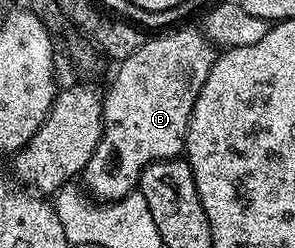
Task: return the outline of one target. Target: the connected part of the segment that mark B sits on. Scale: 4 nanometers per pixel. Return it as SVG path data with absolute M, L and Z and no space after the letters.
M172 29L170 32L163 32L160 38L148 37L141 44L141 48L137 48L137 52L133 52L133 56L129 56L125 61L118 63L117 69L119 71L115 74L115 79L111 82L111 87L105 90L106 97L103 101L103 134L100 137L100 142L96 146L96 150L92 154L92 158L81 173L81 182L85 187L86 193L90 195L94 201L102 204L105 202L120 202L125 195L132 193L139 185L139 177L141 172L149 164L154 162L160 162L166 158L177 158L184 153L187 145L187 129L189 128L189 120L191 119L191 113L193 112L193 104L197 100L197 96L201 92L201 88L205 84L205 80L209 76L209 72L213 68L217 57L216 47L213 45L210 38L207 37L206 33L200 32L199 34L195 30L175 30Z

